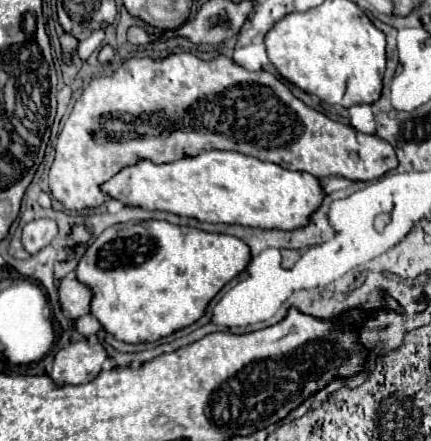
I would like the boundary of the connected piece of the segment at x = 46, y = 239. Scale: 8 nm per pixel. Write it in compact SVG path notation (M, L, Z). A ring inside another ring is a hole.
M35 219L23 227L23 247L27 253L37 253L47 247L57 235L57 223L53 219Z

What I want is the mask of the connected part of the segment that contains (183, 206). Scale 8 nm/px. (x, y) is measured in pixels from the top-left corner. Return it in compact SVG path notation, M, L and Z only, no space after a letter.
M201 151L173 163L141 159L135 165L123 167L113 175L113 179L105 181L101 191L115 201L149 211L167 211L207 223L237 223L245 227L283 231L305 227L309 223L309 215L323 199L321 185L313 175L289 171L275 163L235 151Z

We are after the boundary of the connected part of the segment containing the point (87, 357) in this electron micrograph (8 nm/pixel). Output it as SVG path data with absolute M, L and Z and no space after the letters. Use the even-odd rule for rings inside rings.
M77 341L55 353L53 369L49 377L57 385L87 383L99 375L105 359L107 359L107 353L101 343L89 345L87 341Z

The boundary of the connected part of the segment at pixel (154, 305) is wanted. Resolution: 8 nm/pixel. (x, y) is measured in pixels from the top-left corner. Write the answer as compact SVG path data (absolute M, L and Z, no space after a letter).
M141 221L131 223L131 227L113 225L105 229L95 243L87 247L85 255L77 263L75 275L85 287L89 287L93 295L91 315L109 335L125 343L149 343L193 325L205 313L205 307L221 287L243 273L249 261L249 247L233 235L205 233L201 229L179 227L167 221Z

